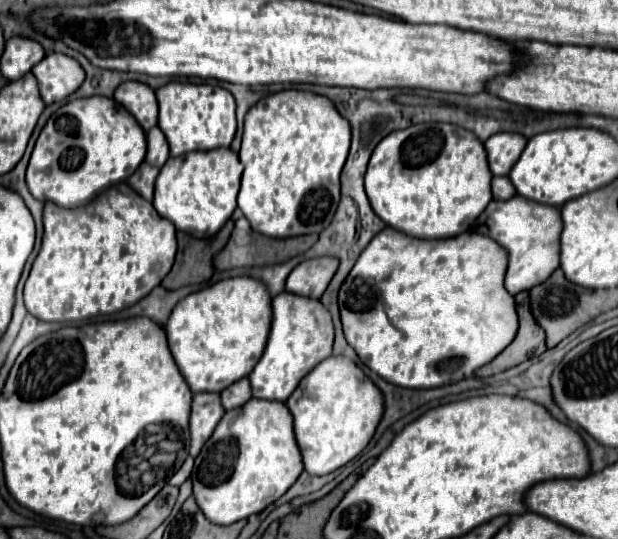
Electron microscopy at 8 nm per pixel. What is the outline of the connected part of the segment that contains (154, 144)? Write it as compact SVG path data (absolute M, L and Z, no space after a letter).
M154 127L154 129L150 129L150 133L146 133L146 139L148 139L146 161L154 167L162 167L166 163L166 159L170 157L170 149L166 145L164 133L158 127Z

